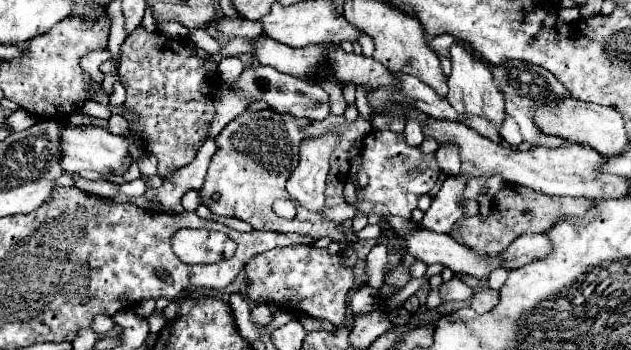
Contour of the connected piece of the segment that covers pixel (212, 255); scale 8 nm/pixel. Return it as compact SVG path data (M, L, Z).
M185 228L173 236L173 252L185 264L219 262L235 254L235 242L221 232Z

